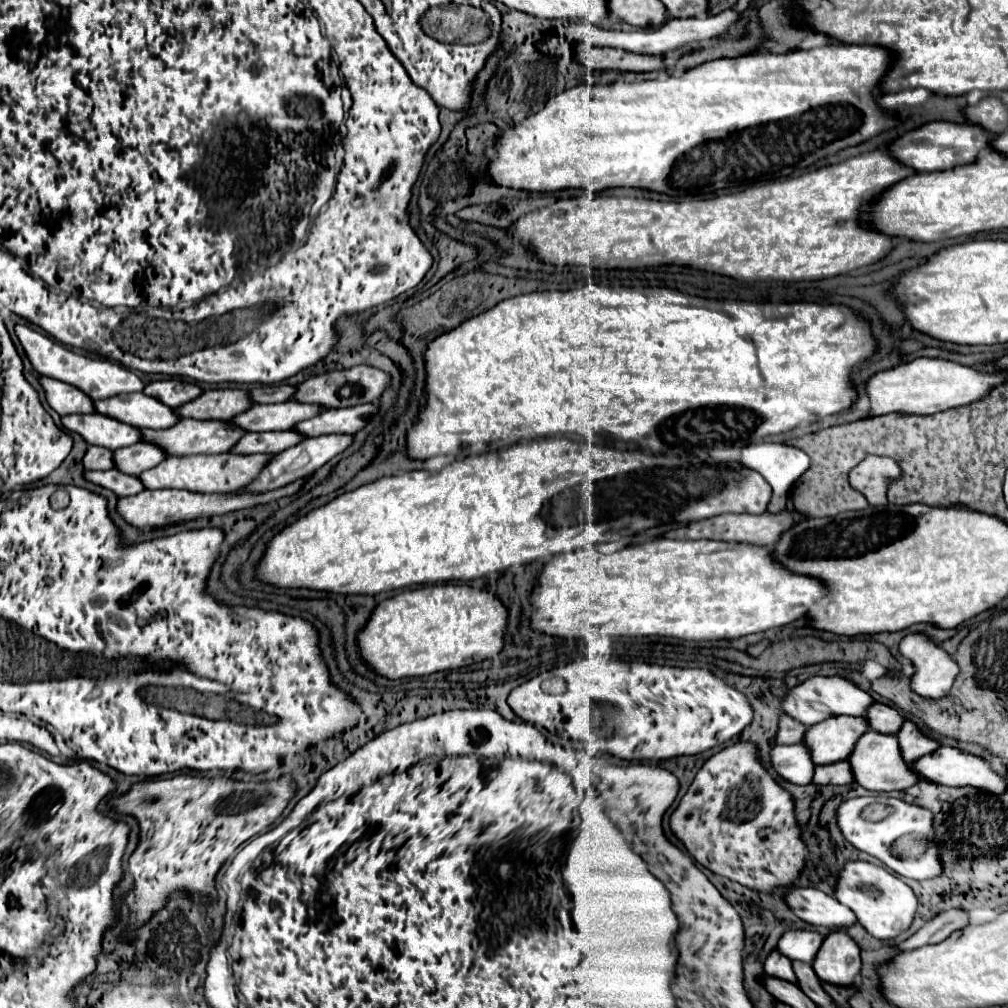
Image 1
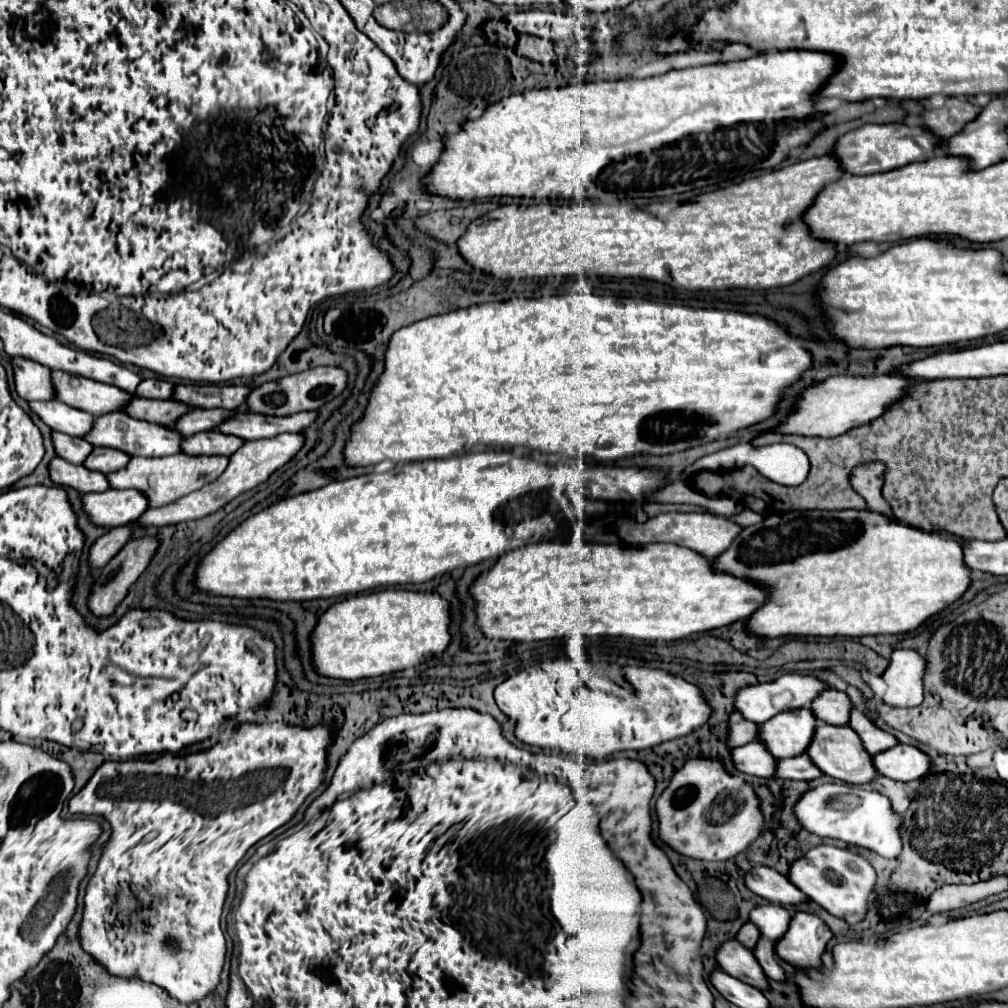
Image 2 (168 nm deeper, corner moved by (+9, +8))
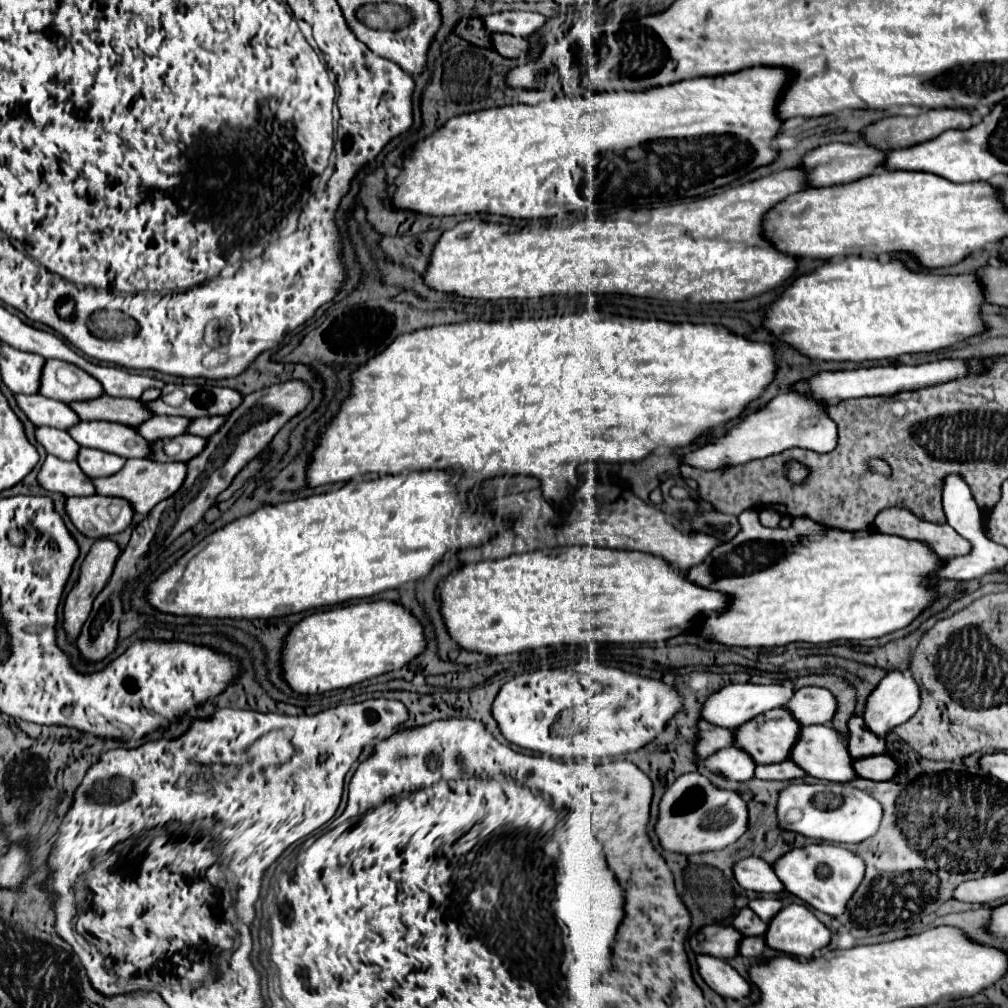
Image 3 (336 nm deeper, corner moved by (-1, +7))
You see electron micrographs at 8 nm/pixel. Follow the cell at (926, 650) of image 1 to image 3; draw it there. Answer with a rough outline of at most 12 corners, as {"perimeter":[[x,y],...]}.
{"perimeter":[[889,672],[867,696],[863,720],[879,738],[919,708],[917,682]]}

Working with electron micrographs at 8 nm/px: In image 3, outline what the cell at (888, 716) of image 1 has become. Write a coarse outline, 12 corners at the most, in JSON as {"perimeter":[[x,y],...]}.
{"perimeter":[[805,686],[785,708],[803,726],[827,724],[837,702],[829,690]]}

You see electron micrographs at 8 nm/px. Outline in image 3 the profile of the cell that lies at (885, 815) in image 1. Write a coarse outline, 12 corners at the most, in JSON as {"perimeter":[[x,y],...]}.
{"perimeter":[[789,784],[777,824],[807,838],[863,842],[881,804],[849,784]]}

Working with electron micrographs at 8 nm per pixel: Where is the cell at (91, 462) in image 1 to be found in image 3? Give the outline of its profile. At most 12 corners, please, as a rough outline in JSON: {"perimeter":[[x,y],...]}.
{"perimeter":[[35,428],[35,440],[61,460],[75,460],[79,444],[57,428]]}

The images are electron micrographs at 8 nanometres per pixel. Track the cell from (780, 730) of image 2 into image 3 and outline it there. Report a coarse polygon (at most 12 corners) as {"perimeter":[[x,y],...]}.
{"perimeter":[[773,708],[733,730],[755,764],[789,758],[799,722]]}

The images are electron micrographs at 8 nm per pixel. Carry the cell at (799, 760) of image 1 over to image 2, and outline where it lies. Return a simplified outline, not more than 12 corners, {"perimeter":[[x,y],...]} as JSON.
{"perimeter":[[761,741],[735,747],[739,771],[773,777],[777,759]]}

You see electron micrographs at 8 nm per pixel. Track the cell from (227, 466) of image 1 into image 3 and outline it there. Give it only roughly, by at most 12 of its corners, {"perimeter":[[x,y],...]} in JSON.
{"perimeter":[[127,460],[95,478],[95,494],[145,516],[185,480],[183,462]]}

